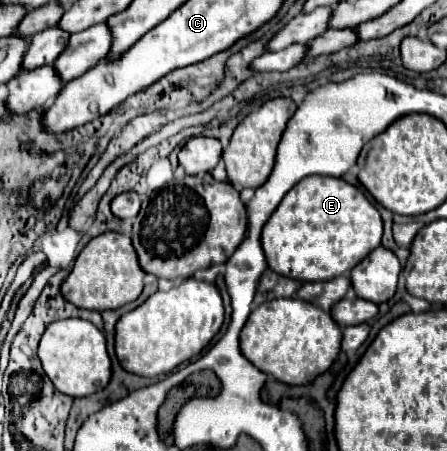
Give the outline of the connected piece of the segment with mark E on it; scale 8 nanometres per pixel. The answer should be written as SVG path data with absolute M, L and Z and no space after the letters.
M312 175L276 207L262 227L262 249L270 269L296 281L326 281L356 267L382 239L382 219L366 195L344 179Z

